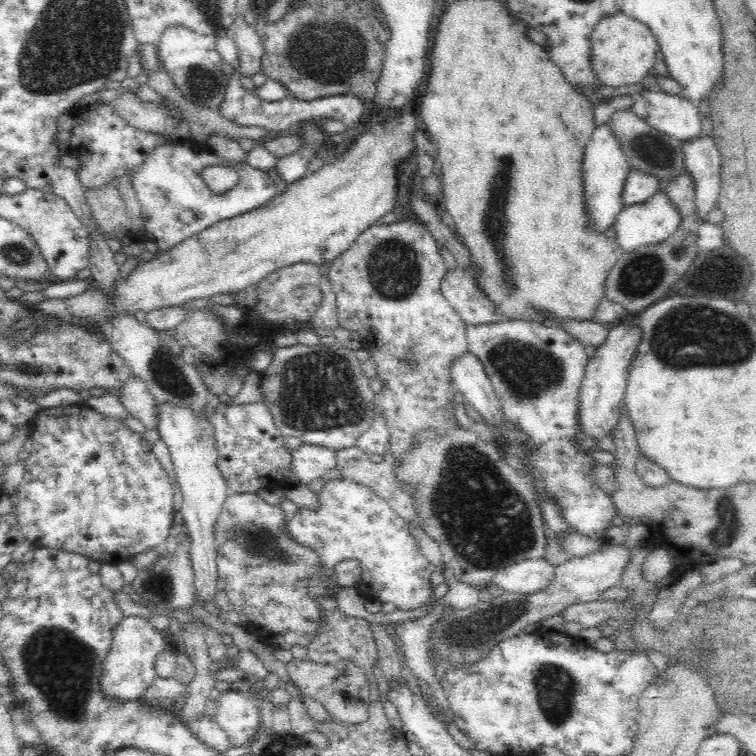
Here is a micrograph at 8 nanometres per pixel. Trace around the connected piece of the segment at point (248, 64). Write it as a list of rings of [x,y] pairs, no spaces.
[[[238,15],[234,23],[226,30],[226,37],[234,42],[238,49],[238,65],[240,74],[254,75],[261,71],[261,58],[265,48],[260,34],[255,27],[244,21],[243,15]]]

